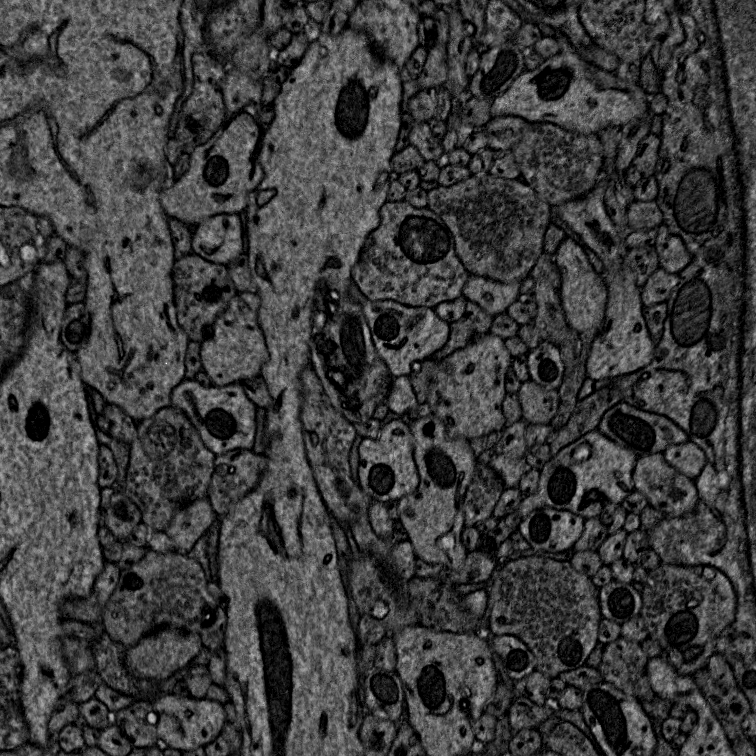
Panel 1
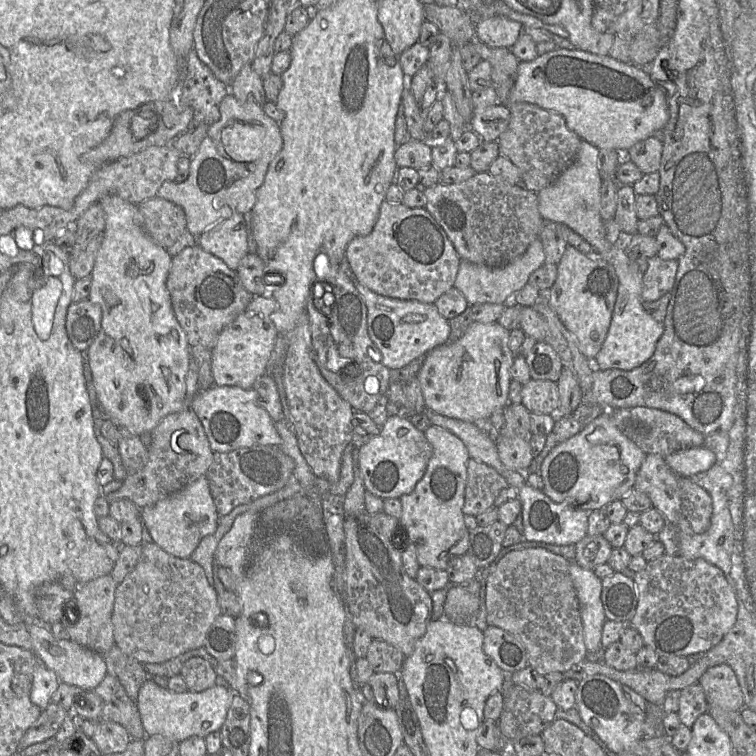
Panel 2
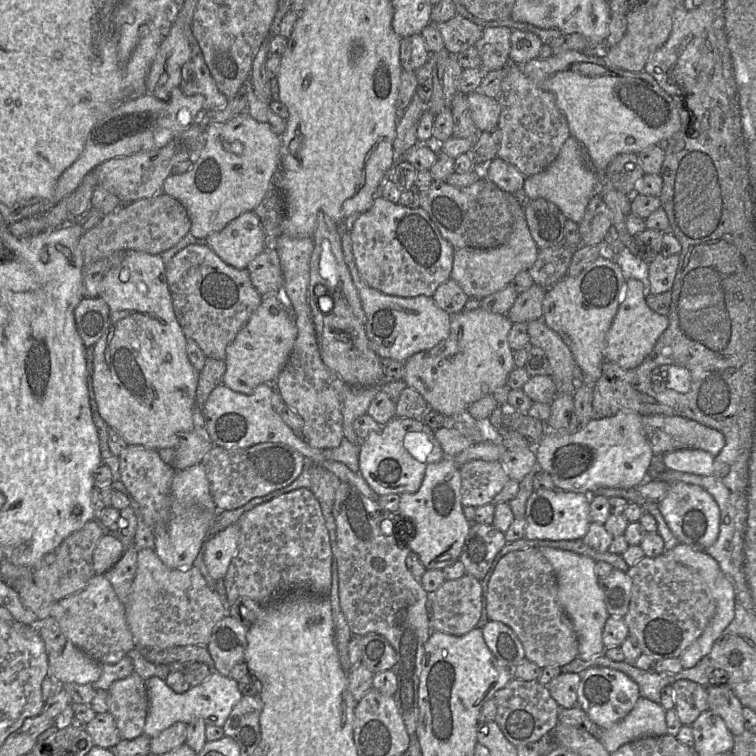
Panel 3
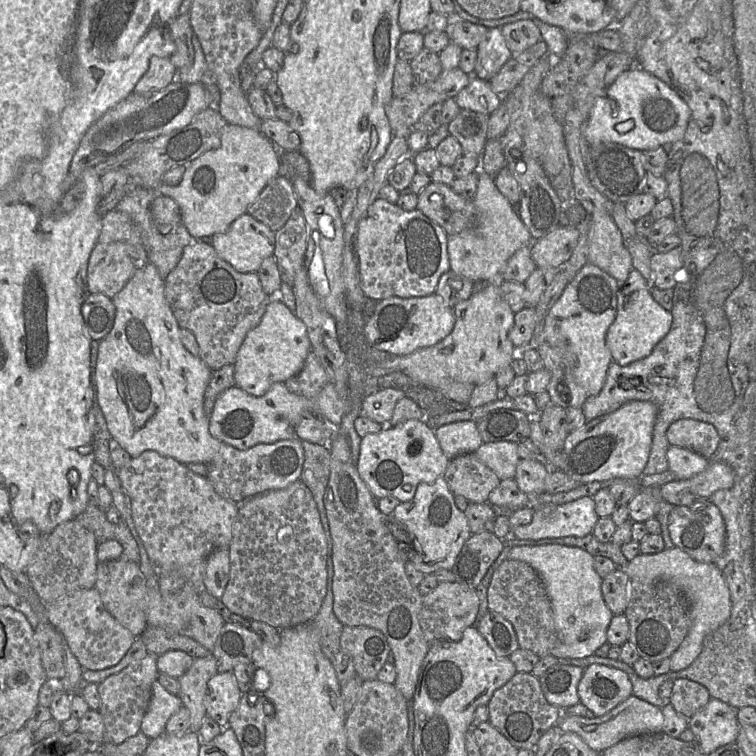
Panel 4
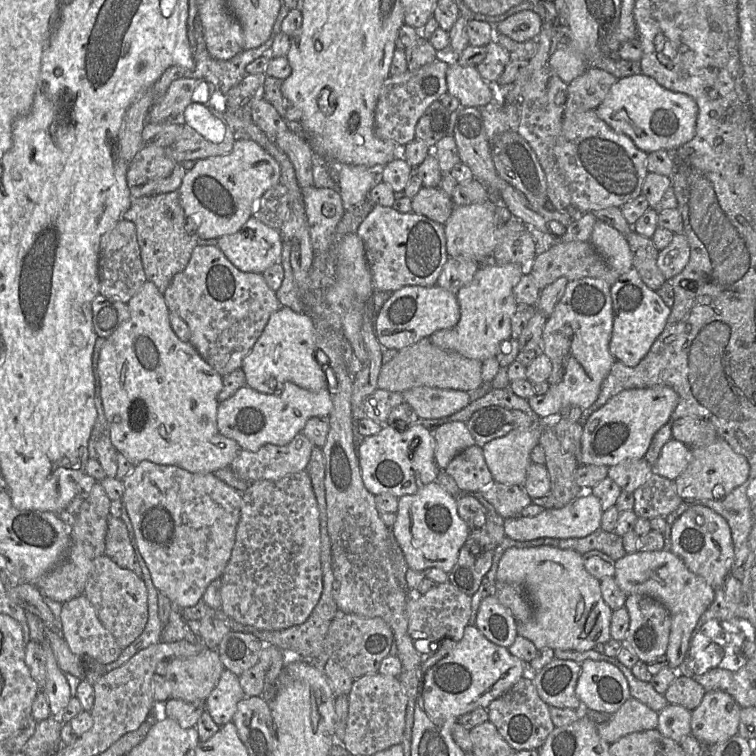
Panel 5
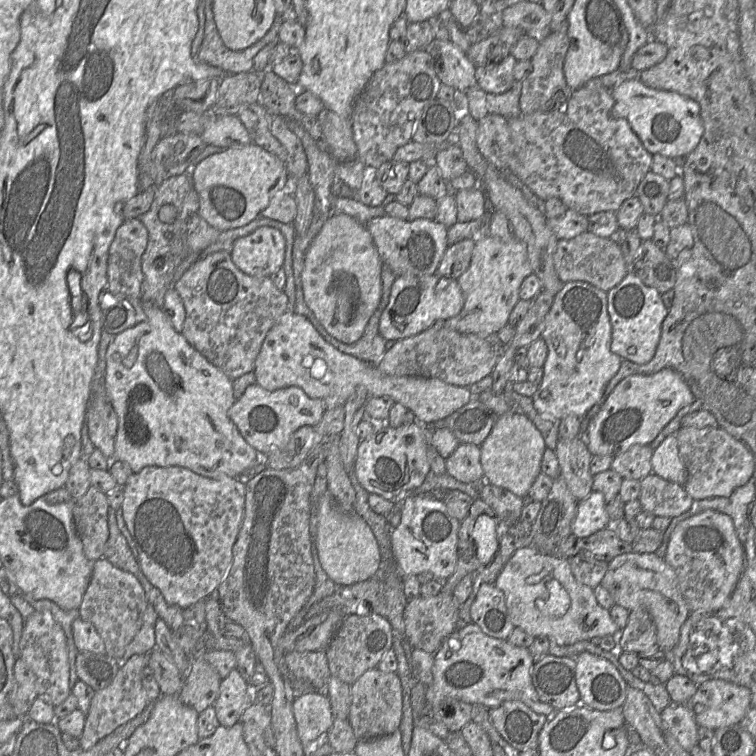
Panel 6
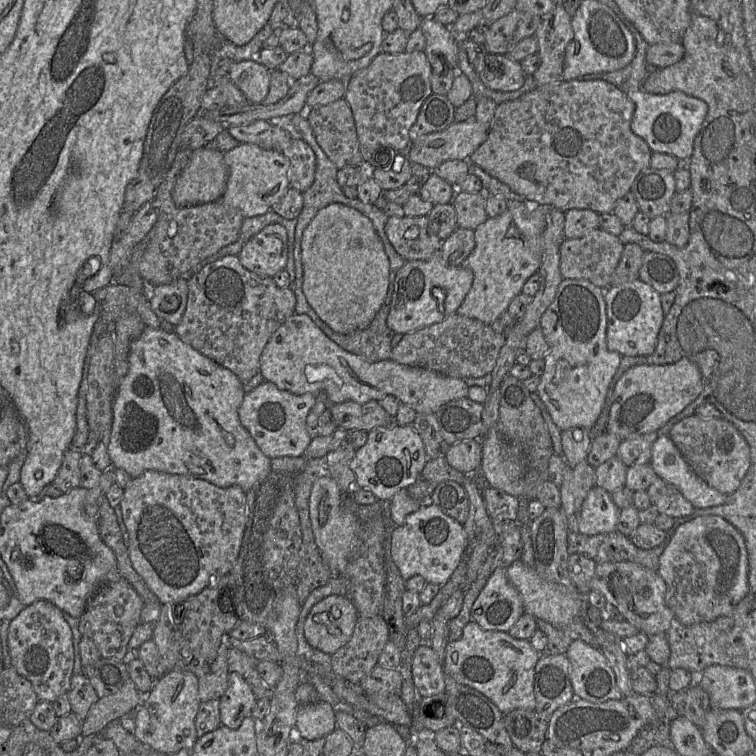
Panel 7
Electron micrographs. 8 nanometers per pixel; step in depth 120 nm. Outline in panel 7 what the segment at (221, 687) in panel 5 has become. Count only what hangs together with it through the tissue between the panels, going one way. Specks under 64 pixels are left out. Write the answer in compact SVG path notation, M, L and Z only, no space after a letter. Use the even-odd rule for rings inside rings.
M230 672L227 689L219 698L221 724L230 729L237 729L244 718L251 717L255 703L256 698L244 677Z

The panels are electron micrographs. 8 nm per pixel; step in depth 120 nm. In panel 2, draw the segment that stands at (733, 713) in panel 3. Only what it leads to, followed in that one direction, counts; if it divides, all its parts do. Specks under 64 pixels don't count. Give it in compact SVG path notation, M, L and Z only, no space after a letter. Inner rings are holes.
M720 664L707 669L699 684L709 705L739 712L745 707L738 679L729 665Z

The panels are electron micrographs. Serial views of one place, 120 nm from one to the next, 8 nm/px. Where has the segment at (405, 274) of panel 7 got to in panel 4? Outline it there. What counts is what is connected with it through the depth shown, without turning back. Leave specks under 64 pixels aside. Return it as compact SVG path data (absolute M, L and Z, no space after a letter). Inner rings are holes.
M433 293L424 297L390 297L378 301L374 313L367 317L364 334L373 348L398 356L429 347L448 336L455 325L454 309Z

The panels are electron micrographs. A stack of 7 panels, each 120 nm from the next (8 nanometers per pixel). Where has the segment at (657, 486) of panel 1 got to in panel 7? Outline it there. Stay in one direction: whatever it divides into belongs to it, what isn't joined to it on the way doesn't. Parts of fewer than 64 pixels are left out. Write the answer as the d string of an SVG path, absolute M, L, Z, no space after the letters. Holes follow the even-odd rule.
M701 516L679 526L666 549L660 556L658 574L666 584L665 600L676 620L684 625L710 622L721 616L729 615L748 593L748 553L742 534L728 521L719 516Z

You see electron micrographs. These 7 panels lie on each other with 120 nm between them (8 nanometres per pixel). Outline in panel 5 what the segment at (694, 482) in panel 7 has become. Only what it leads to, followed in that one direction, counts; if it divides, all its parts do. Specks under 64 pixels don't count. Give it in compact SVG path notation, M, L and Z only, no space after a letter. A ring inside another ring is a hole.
M671 438L662 448L654 473L675 481L688 467L692 449L684 443Z

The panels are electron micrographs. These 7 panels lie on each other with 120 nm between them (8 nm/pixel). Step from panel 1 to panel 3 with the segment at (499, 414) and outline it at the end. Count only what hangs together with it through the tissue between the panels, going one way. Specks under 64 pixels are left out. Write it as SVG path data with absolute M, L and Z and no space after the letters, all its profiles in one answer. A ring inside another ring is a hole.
M480 307L472 311L452 314L449 336L430 350L409 357L405 361L403 381L422 395L430 409L444 415L467 411L472 403L486 395L493 395L497 388L506 385L510 373L516 368L513 350L508 341L512 326L513 323L507 315L491 313Z

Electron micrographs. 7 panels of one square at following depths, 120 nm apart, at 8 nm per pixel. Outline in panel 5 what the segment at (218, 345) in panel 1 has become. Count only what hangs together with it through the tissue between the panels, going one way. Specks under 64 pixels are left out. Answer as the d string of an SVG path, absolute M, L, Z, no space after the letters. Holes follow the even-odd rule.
M282 306L270 316L262 334L242 362L246 386L261 393L273 394L280 384L292 382L310 391L328 389L331 392L336 388L337 380L331 375L328 365L320 365L316 360L317 350L317 328L311 315L307 312L296 313Z

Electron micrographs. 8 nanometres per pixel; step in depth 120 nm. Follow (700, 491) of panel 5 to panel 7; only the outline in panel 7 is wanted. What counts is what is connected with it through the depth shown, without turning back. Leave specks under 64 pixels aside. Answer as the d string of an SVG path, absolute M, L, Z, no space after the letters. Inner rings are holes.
M691 415L676 423L669 437L695 474L717 491L731 495L740 486L750 464L750 448L736 427L724 418Z

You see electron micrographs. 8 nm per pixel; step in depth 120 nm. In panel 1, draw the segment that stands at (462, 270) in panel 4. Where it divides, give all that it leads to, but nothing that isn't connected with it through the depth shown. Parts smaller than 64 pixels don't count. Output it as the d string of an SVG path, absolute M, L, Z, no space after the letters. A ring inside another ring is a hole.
M469 275L462 289L462 295L478 304L492 317L496 317L519 299L521 282L501 283L485 277Z

